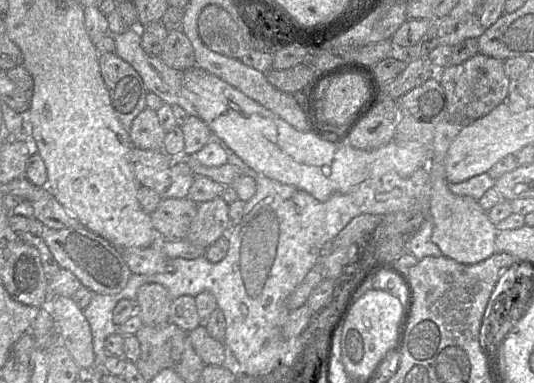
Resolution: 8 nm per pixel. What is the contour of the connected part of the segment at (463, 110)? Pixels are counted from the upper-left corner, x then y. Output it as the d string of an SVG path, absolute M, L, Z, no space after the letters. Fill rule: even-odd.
M481 53L458 65L448 65L438 71L438 80L446 95L446 119L461 122L471 122L487 115L513 90L513 82L504 71L504 60Z

